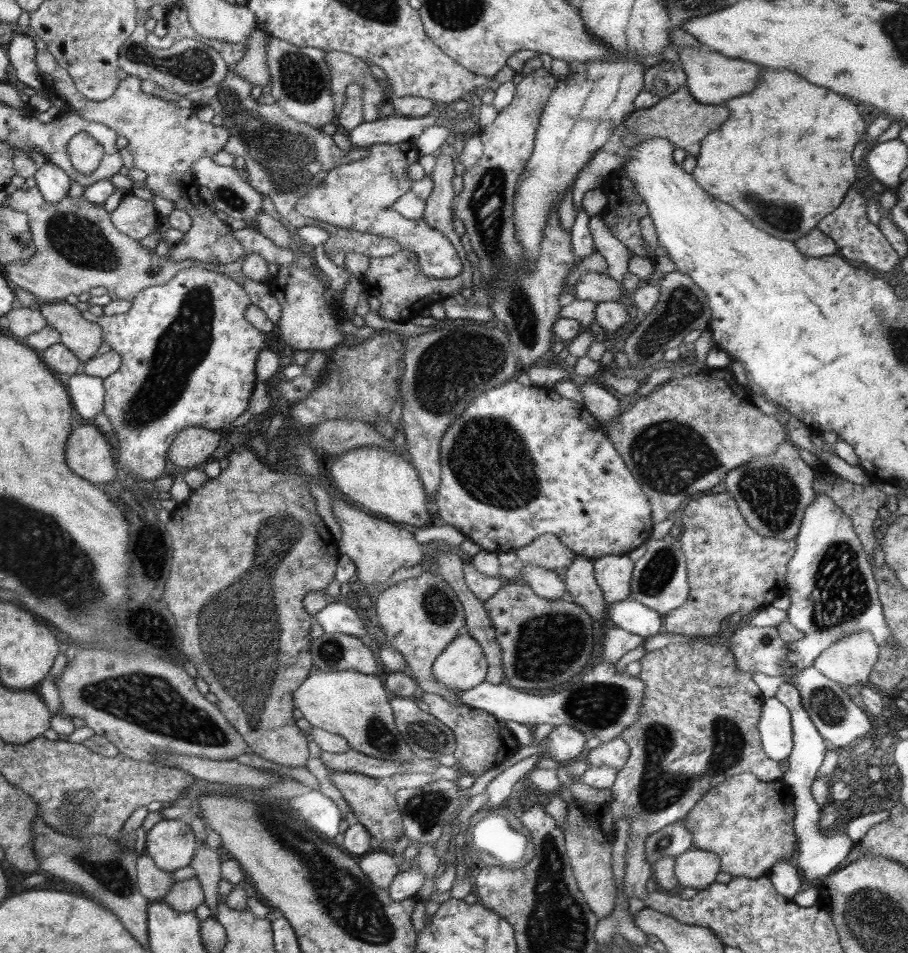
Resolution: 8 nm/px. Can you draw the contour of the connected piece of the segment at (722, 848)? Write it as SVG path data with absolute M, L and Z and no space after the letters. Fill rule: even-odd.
M740 773L711 788L682 822L692 832L692 849L710 851L720 856L721 872L728 872L733 877L758 879L768 876L778 860L795 860L798 838L793 803L793 794L781 780L762 782L753 774Z

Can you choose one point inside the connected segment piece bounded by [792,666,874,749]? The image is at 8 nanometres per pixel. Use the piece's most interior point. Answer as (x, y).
(839, 720)

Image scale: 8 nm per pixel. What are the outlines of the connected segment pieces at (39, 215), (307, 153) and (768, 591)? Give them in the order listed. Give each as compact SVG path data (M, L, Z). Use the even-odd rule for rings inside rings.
M37 186L23 187L9 194L4 204L12 210L28 216L32 243L34 243L36 250L28 262L4 264L1 266L1 270L6 278L10 278L16 286L32 292L41 304L64 302L70 294L80 296L82 292L89 292L97 286L107 288L117 298L133 301L136 294L144 288L166 284L178 271L195 264L190 259L170 259L170 252L159 256L154 249L142 247L140 241L119 232L111 221L110 213L104 209L104 206L92 204L84 195L78 198L66 195L56 203L47 203Z
M210 37L202 40L222 55L229 71L226 77L215 85L189 92L188 98L194 102L195 109L210 107L214 114L222 116L222 126L229 133L223 150L232 154L234 158L244 158L245 170L249 174L248 183L262 196L270 197L276 212L284 218L285 224L292 224L296 229L323 226L319 220L306 218L296 211L298 199L318 185L328 175L328 171L336 166L353 164L353 161L366 158L369 155L368 148L352 147L345 153L334 143L332 136L293 120L291 116L284 114L284 110L281 110L278 104L260 105L250 94L253 82L244 80L234 72L234 65L246 52L246 43L218 41Z
M716 490L691 498L682 516L681 547L690 568L690 592L682 606L663 616L663 632L689 637L714 637L725 618L746 620L757 610L772 604L784 594L787 585L786 567L796 544L760 536L748 524L729 492ZM718 492L718 494L714 494Z

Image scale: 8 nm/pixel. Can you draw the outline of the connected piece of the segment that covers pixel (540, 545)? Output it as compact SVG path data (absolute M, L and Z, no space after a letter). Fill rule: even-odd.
M544 533L515 551L518 562L524 565L536 565L546 569L568 567L576 555L570 548L552 533Z

